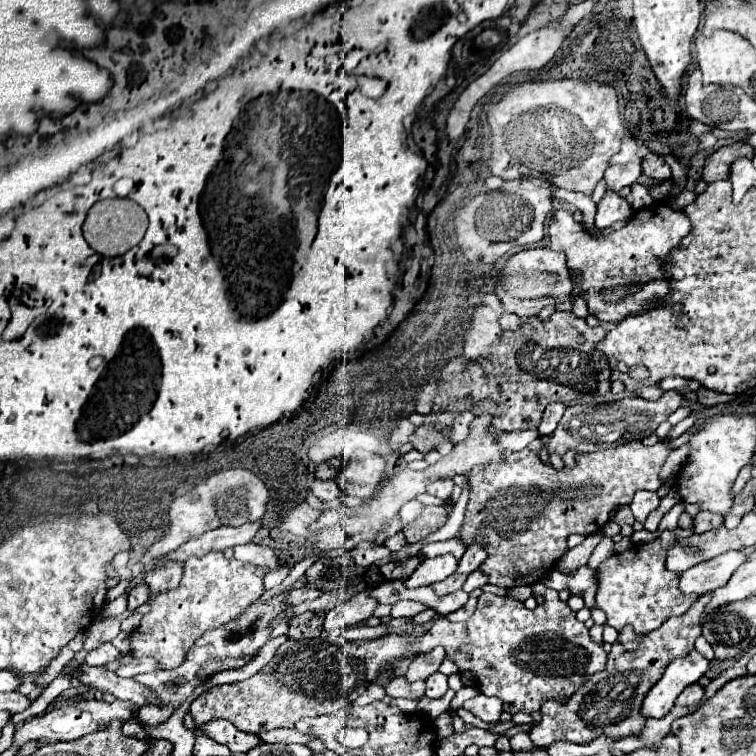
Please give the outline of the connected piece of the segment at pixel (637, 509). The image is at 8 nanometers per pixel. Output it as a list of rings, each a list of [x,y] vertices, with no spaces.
[[[638,491],[630,503],[630,509],[636,517],[636,521],[646,521],[646,517],[650,515],[650,511],[654,511],[660,503],[660,497],[654,491]]]

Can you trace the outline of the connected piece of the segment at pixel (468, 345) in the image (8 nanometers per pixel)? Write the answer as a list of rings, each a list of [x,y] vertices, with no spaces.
[[[492,293],[486,295],[480,307],[472,315],[472,325],[466,331],[466,341],[464,341],[464,355],[472,361],[480,359],[486,355],[494,343],[500,341],[502,327],[498,323],[500,315],[504,313],[504,307],[500,299]]]

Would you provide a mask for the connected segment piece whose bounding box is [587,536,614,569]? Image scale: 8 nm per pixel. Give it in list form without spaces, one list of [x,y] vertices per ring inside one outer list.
[[[604,536],[602,541],[596,546],[592,555],[590,556],[587,565],[591,569],[596,569],[604,559],[608,558],[614,553],[614,541],[608,536]]]

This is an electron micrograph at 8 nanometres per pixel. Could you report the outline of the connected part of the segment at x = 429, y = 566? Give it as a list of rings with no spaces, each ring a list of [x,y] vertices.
[[[440,555],[434,559],[424,559],[416,571],[404,581],[406,587],[414,589],[414,587],[424,587],[424,585],[432,585],[438,583],[442,579],[446,579],[448,575],[452,575],[458,567],[458,561],[454,555]]]

